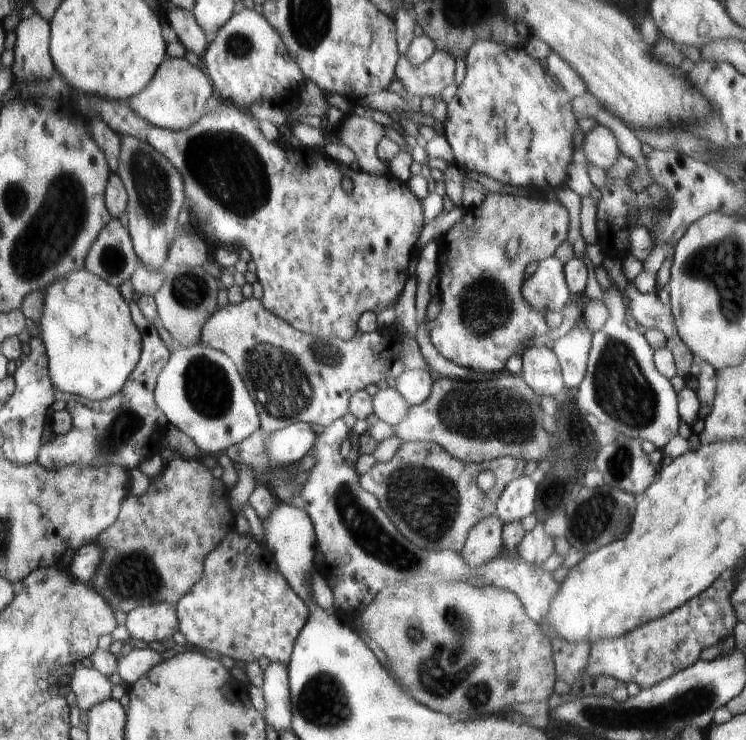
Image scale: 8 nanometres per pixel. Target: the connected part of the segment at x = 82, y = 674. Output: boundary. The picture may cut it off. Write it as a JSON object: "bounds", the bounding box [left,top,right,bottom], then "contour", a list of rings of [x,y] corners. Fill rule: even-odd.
{"bounds":[66,664,113,712],"contour":[[[80,664],[74,667],[66,676],[66,680],[72,685],[78,706],[84,712],[111,697],[113,684],[108,676],[103,675],[92,666]]]}

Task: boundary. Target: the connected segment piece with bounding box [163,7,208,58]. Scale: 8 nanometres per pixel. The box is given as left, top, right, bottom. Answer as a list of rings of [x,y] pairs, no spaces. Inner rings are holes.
[[[172,8],[164,11],[163,15],[166,21],[177,34],[178,40],[185,46],[185,49],[194,52],[202,58],[206,50],[207,35],[203,27],[199,25],[194,11],[187,11],[181,8]]]

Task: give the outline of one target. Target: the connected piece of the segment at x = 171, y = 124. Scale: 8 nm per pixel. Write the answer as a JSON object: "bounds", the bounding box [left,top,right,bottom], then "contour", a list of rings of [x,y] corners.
{"bounds":[128,57,212,131],"contour":[[[168,57],[160,65],[160,72],[156,74],[150,86],[142,93],[135,94],[128,99],[128,104],[141,119],[152,123],[154,126],[181,131],[194,125],[204,114],[204,104],[212,94],[212,84],[208,76],[198,68],[198,65],[188,64],[185,57]]]}

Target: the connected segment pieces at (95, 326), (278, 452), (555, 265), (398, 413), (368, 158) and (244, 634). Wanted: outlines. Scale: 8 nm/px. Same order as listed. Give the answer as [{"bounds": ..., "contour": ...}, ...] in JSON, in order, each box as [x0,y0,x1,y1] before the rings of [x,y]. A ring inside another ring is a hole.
[{"bounds":[42,270,141,402],"contour":[[[77,270],[68,274],[56,286],[48,289],[45,313],[42,320],[43,339],[45,340],[49,357],[51,358],[51,376],[56,386],[65,393],[82,396],[87,402],[105,402],[115,394],[122,392],[124,383],[141,355],[141,336],[135,322],[130,318],[129,304],[126,304],[118,292],[118,288],[106,284],[99,276],[91,271]],[[72,306],[82,308],[82,324],[84,332],[72,332],[70,330],[70,314]]]},{"bounds":[269,422,317,467],"contour":[[[297,422],[270,434],[269,457],[283,467],[296,466],[315,445],[317,434],[308,423]]]},{"bounds":[522,255,571,311],"contour":[[[552,255],[539,262],[536,271],[523,282],[522,293],[536,311],[563,311],[571,290],[565,274],[565,265]]]},{"bounds":[372,387,412,427],"contour":[[[392,387],[380,389],[372,396],[372,402],[373,414],[392,427],[407,417],[408,409],[412,406]]]},{"bounds":[340,112,389,175],"contour":[[[351,112],[344,121],[340,123],[340,143],[347,143],[348,148],[356,154],[355,166],[371,175],[389,174],[389,165],[382,163],[378,157],[379,142],[385,136],[382,125],[376,124],[368,114],[359,117]]]},{"bounds":[175,531,309,666],"contour":[[[237,531],[226,534],[220,544],[206,555],[202,578],[175,605],[179,613],[180,632],[187,642],[196,648],[216,652],[220,657],[228,656],[234,662],[249,663],[266,656],[271,663],[288,666],[295,641],[309,617],[307,603],[300,600],[299,594],[294,594],[284,576],[278,572],[271,552],[265,549],[265,545],[252,545],[248,534],[242,535]]]}]

